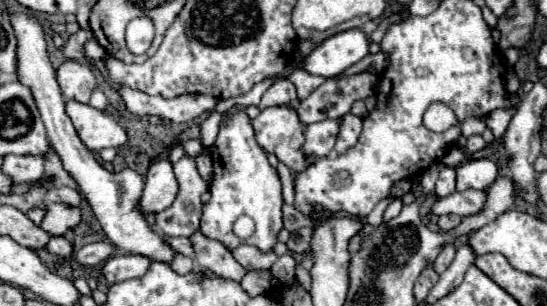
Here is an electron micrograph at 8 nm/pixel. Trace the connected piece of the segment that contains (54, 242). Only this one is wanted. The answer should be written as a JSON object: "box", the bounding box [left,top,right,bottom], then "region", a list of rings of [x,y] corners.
{"box":[46,237,74,257],"region":[[[50,237],[46,249],[48,249],[52,255],[58,255],[58,257],[66,257],[66,255],[70,255],[70,253],[74,251],[72,245],[70,245],[64,237]]]}

